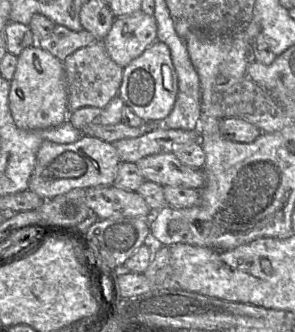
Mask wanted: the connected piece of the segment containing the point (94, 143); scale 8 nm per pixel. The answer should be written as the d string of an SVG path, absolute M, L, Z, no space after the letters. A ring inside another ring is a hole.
M82 135L76 142L69 144L44 140L37 152L28 189L44 200L49 200L76 188L109 186L113 184L120 163L115 146L96 137Z

